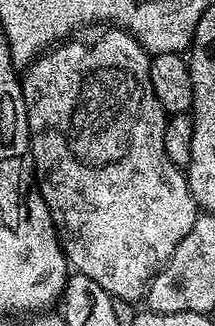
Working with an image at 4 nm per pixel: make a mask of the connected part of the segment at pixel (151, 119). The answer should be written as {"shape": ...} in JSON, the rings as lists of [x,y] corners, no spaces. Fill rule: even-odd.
{"shape":[[[107,27],[104,30],[104,33],[96,35],[95,41],[68,39],[48,49],[26,66],[21,84],[27,108],[27,130],[31,132],[31,160],[35,166],[35,180],[39,193],[45,199],[45,207],[49,207],[49,215],[55,224],[56,233],[59,234],[59,245],[67,256],[68,266],[74,272],[89,275],[89,279],[93,279],[93,283],[98,283],[116,302],[142,302],[151,280],[167,264],[177,243],[181,243],[181,239],[189,235],[197,216],[197,206],[195,197],[187,186],[186,172],[178,169],[173,159],[169,159],[169,155],[165,153],[165,127],[169,115],[161,107],[153,91],[153,83],[149,79],[151,57],[147,50],[140,47],[133,34],[126,33],[118,27]]]}

